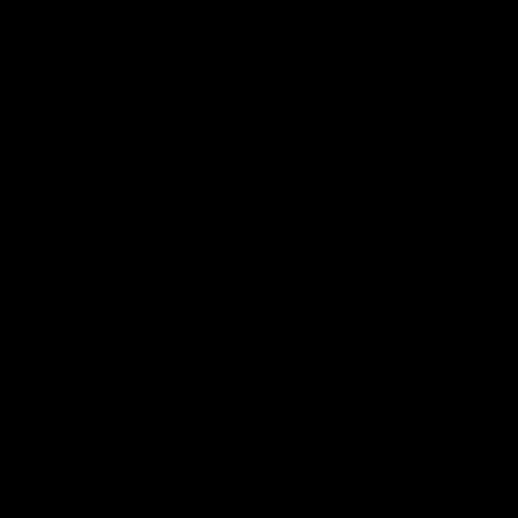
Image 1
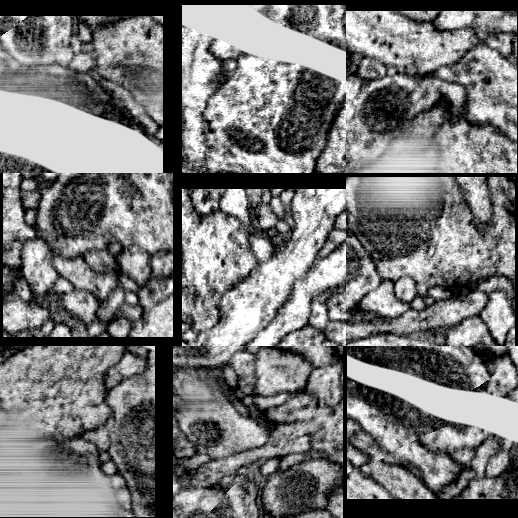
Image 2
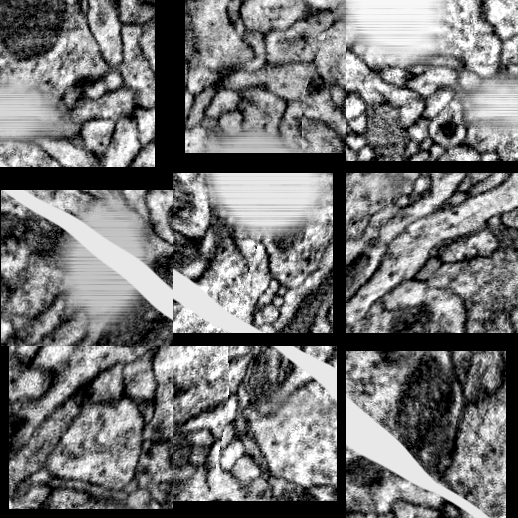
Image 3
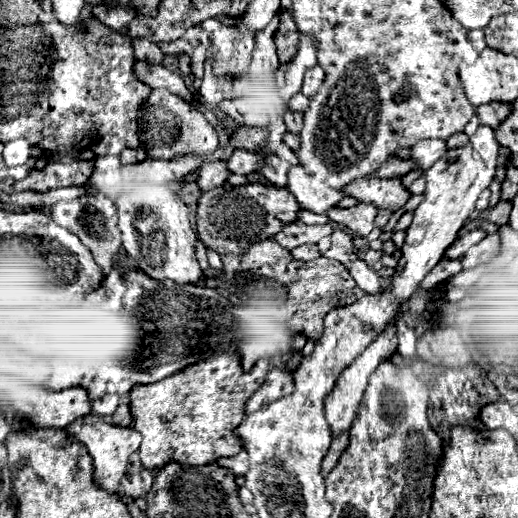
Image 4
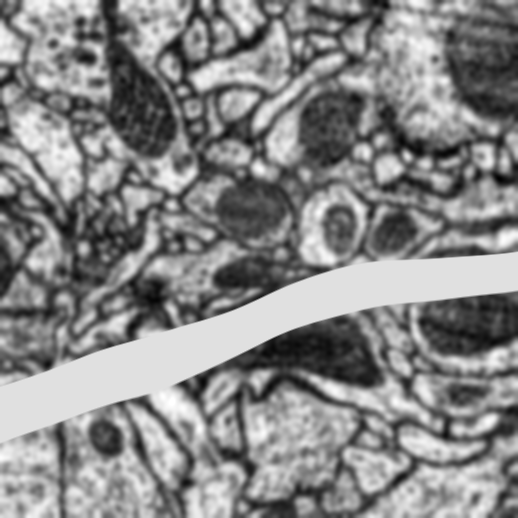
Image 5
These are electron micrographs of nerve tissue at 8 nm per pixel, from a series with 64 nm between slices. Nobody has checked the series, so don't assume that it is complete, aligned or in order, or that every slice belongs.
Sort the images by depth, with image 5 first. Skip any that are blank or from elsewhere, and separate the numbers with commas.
5, 4, 2, 3

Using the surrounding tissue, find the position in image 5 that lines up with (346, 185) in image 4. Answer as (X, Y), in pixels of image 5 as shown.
(143, 165)

